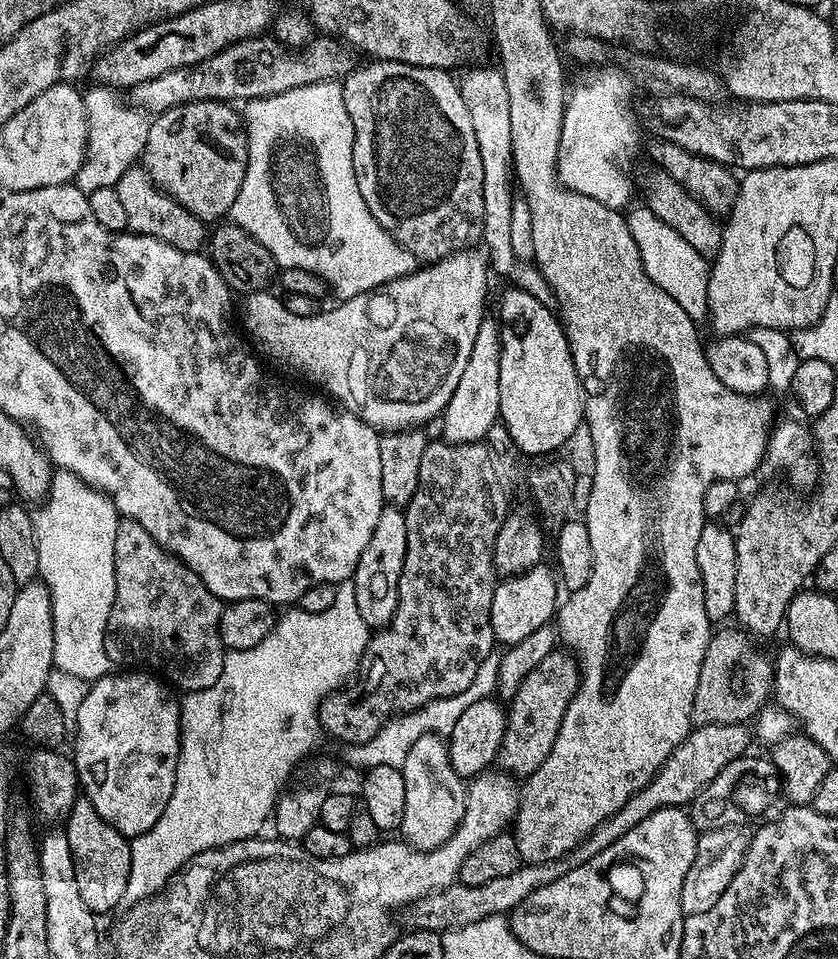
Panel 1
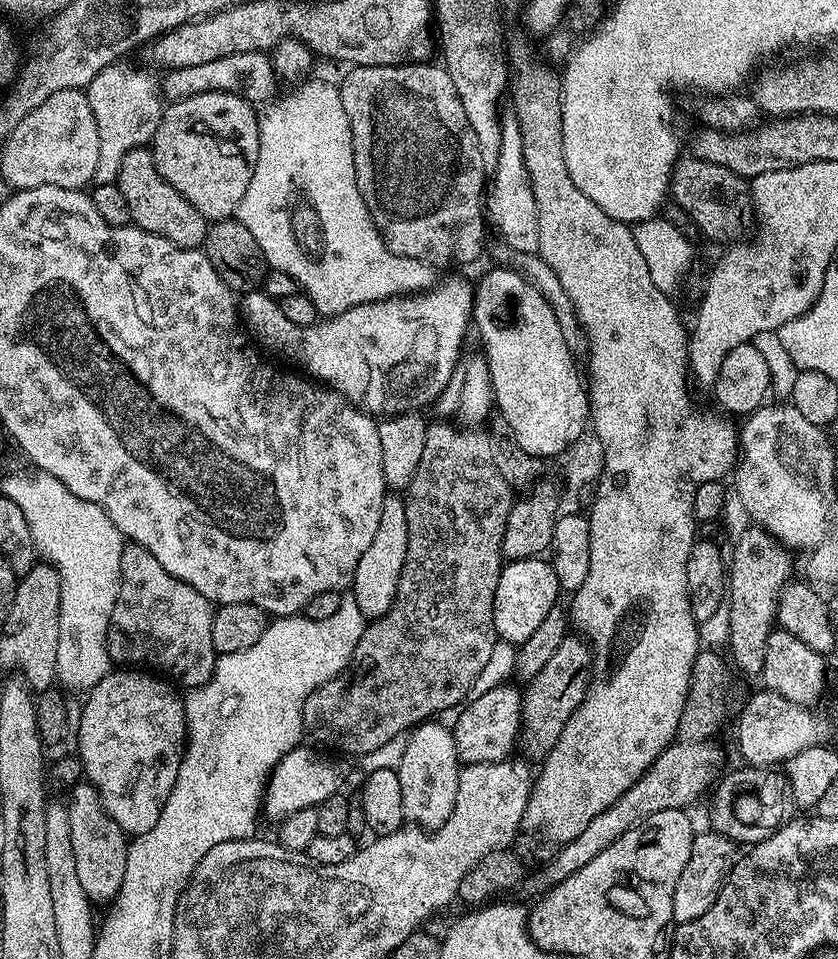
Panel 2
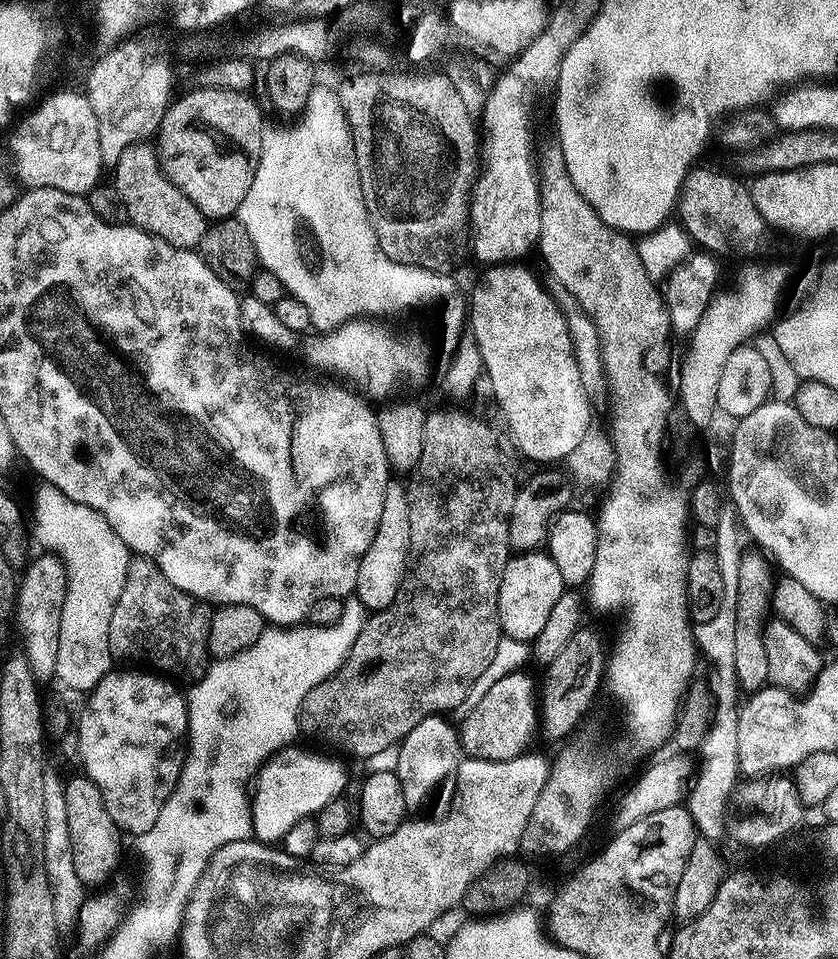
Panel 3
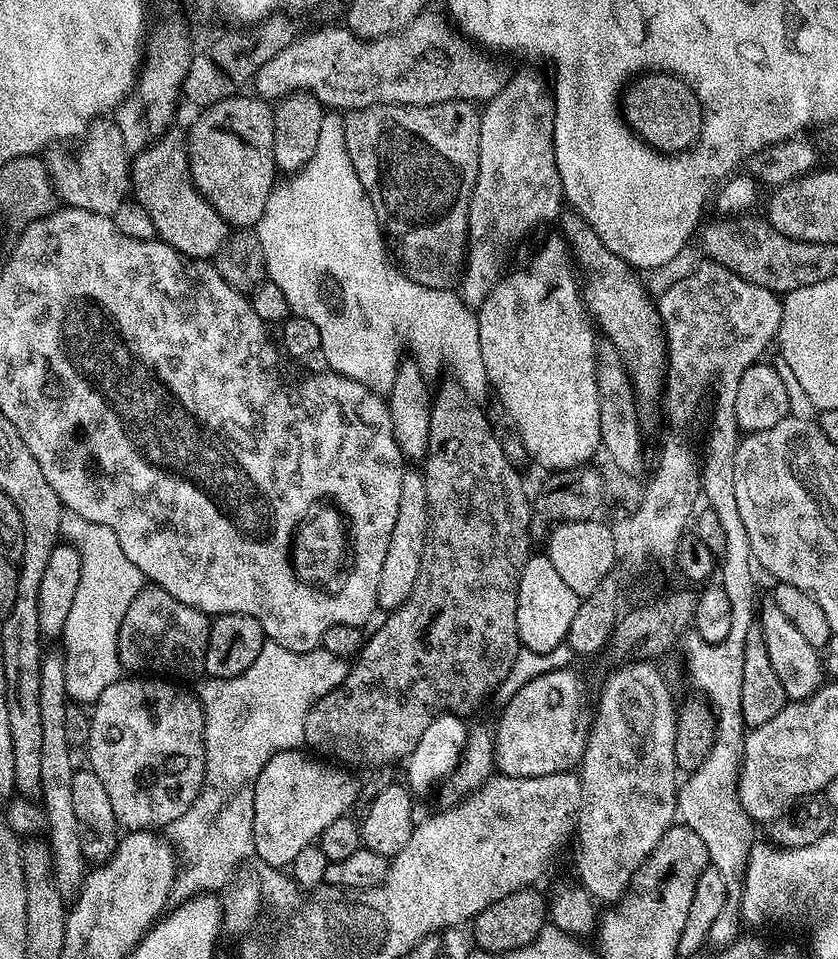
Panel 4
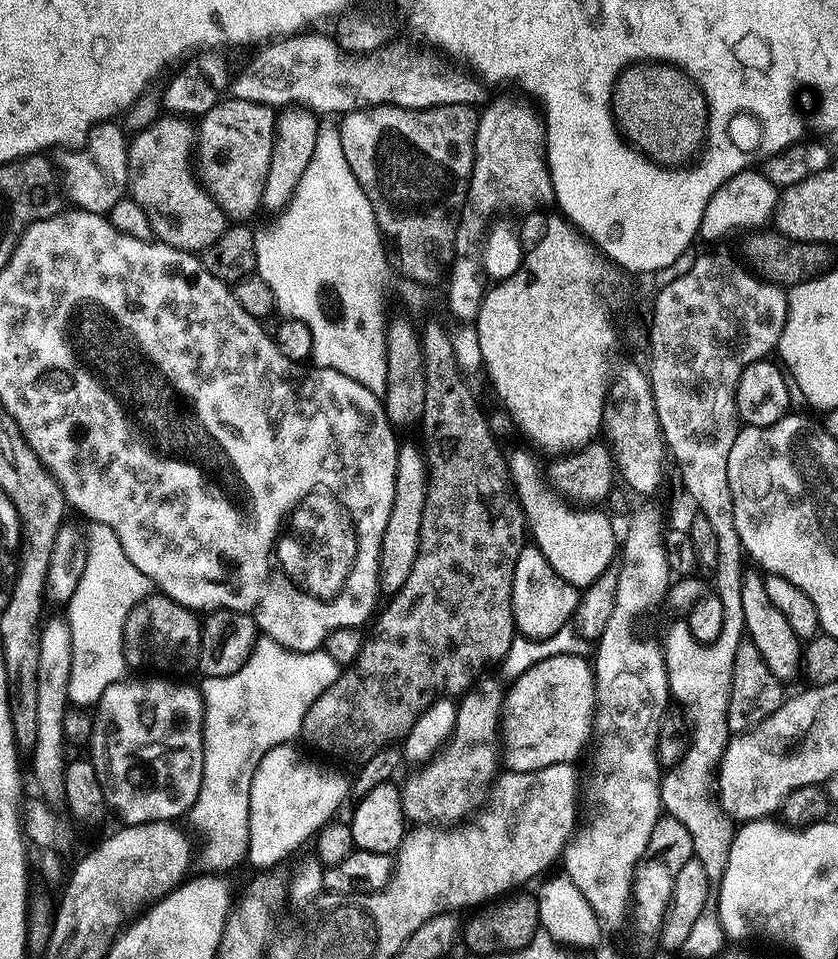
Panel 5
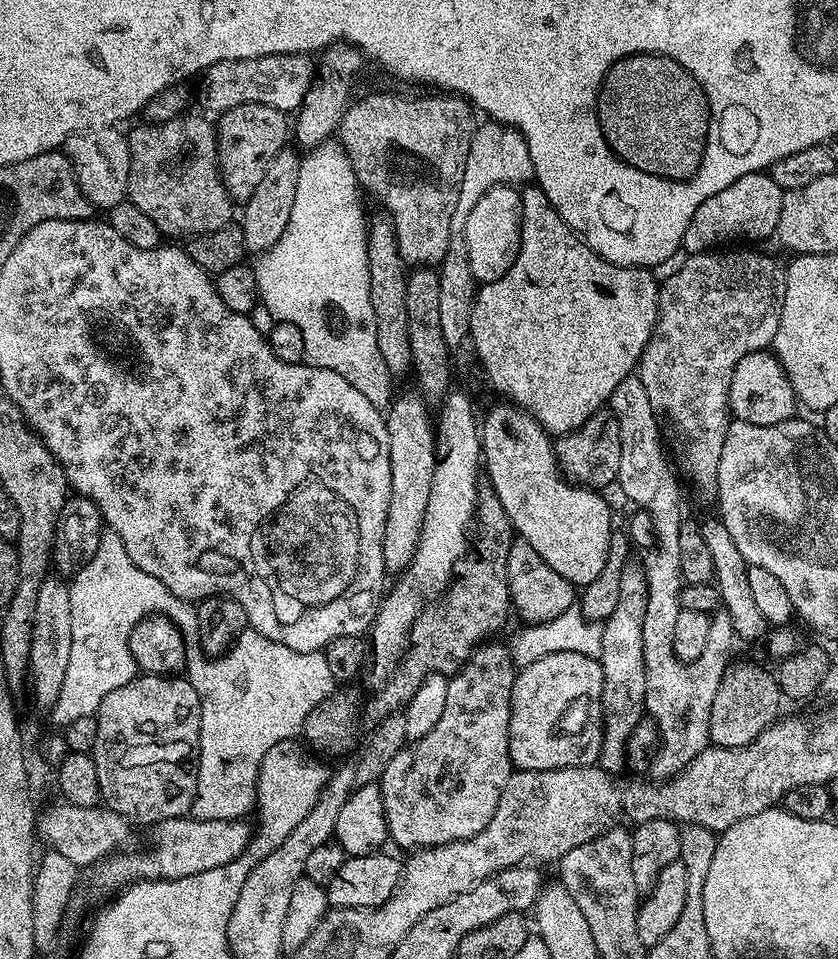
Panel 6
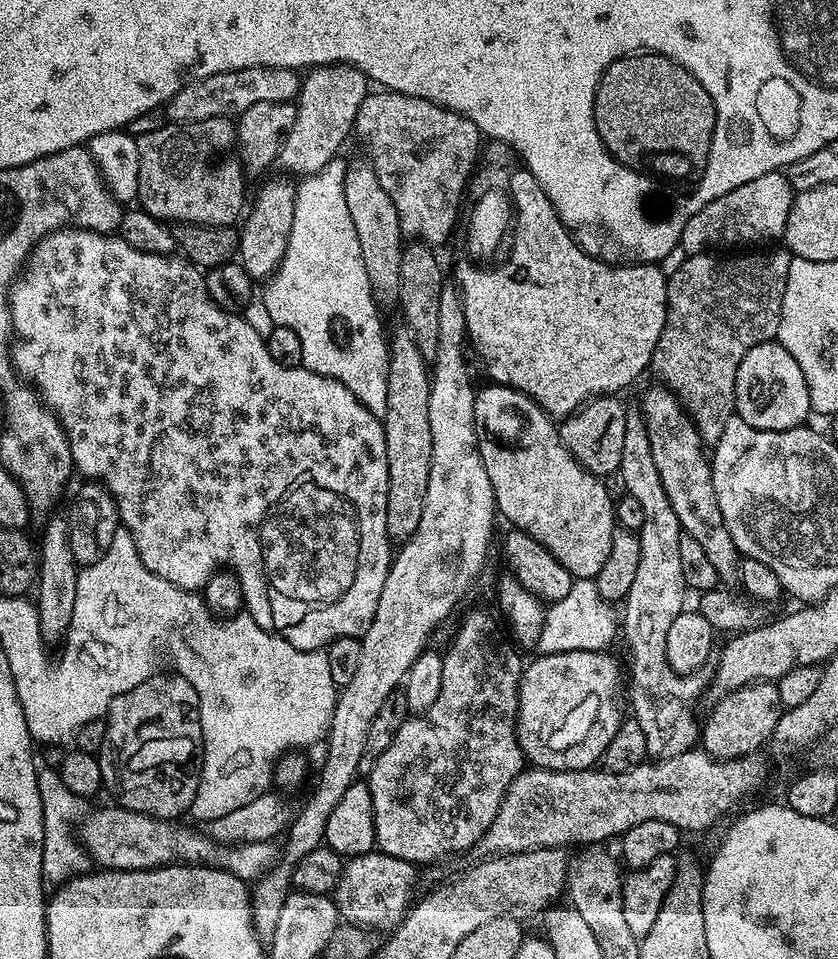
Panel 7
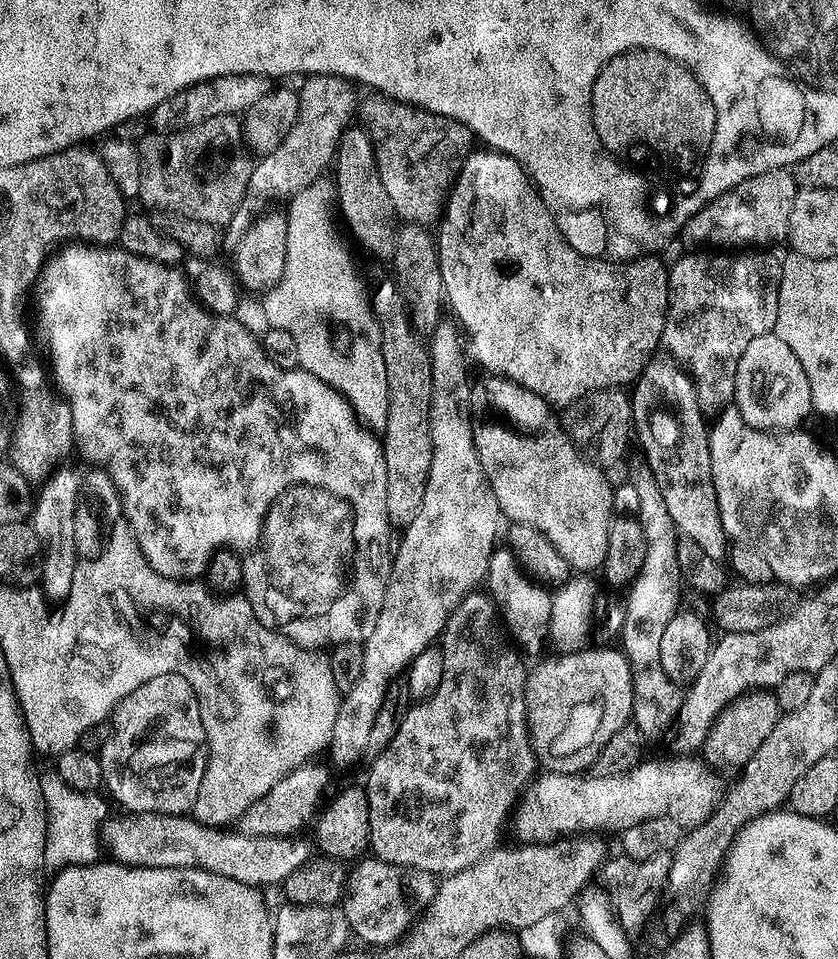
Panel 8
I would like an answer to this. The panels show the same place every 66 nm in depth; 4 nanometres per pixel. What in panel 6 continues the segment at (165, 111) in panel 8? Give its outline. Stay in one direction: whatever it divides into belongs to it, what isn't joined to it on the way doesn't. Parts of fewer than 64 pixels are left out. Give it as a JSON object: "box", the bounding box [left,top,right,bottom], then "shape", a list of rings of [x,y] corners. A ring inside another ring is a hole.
{"box":[203,54,314,114],"shape":[[[274,54],[262,58],[227,60],[207,69],[203,73],[204,100],[216,111],[223,114],[234,106],[243,104],[265,104],[285,114],[299,109],[314,79],[314,60],[311,55]]]}

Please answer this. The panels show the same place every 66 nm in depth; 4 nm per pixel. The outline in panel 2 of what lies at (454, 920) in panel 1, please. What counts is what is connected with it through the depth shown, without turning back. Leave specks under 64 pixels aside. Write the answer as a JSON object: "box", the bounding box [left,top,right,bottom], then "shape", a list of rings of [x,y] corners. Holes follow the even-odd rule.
{"box":[518,739,724,898],"shape":[[[711,739],[688,743],[673,742],[652,763],[650,770],[646,770],[646,774],[642,774],[642,778],[638,778],[638,782],[634,782],[634,786],[630,786],[630,790],[626,790],[626,794],[622,794],[618,802],[614,802],[614,806],[602,810],[602,814],[597,814],[586,826],[586,830],[578,834],[578,838],[566,842],[562,850],[558,850],[549,860],[536,866],[533,872],[531,869],[520,881],[518,892],[524,896],[532,896],[531,898],[542,897],[551,888],[558,886],[558,882],[566,882],[570,874],[578,874],[582,866],[594,862],[594,858],[598,858],[598,854],[602,854],[606,846],[614,846],[614,842],[618,842],[622,834],[634,830],[646,818],[650,818],[650,814],[675,808],[687,809],[688,804],[694,803],[704,791],[707,793],[717,783],[722,772],[720,763],[723,760],[724,756],[720,753],[719,746]]]}

